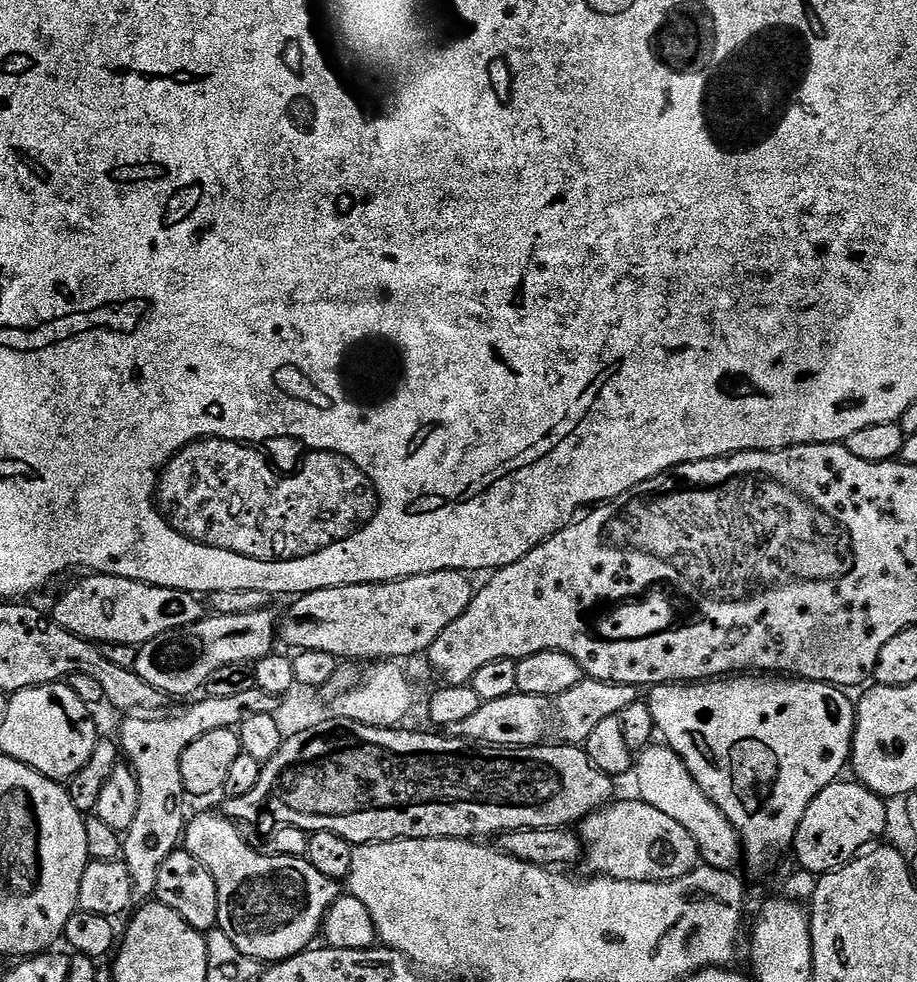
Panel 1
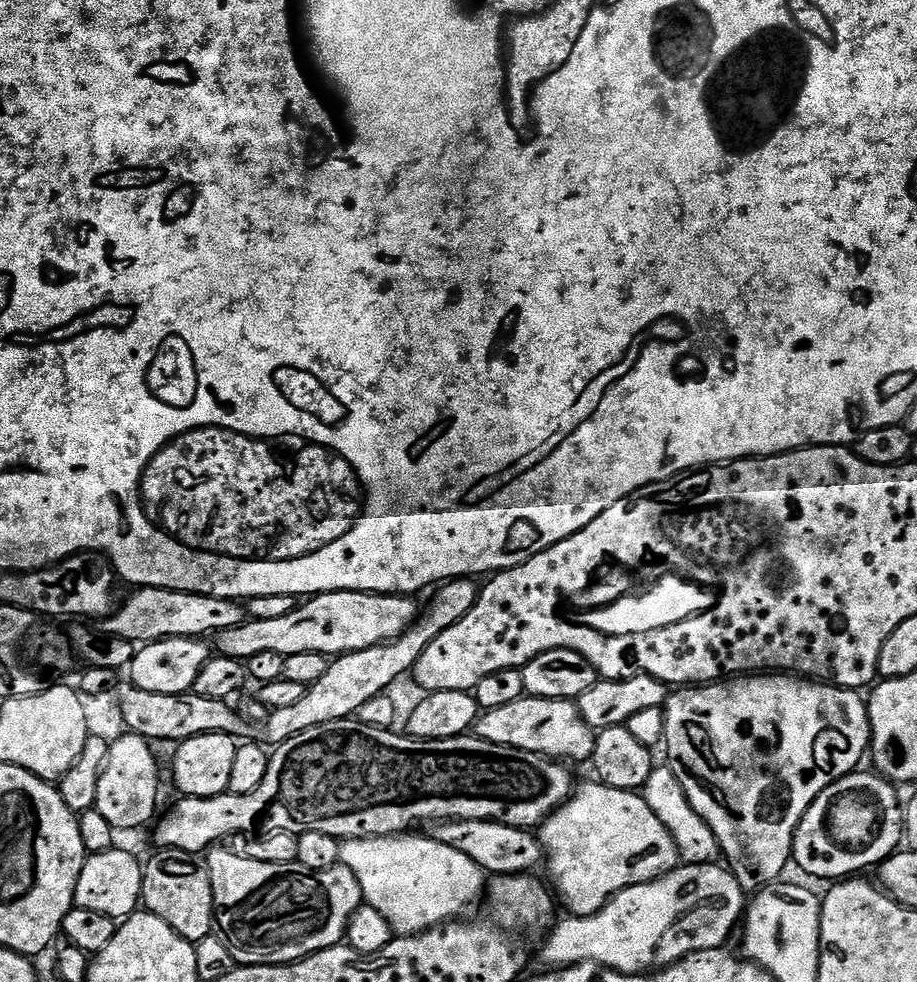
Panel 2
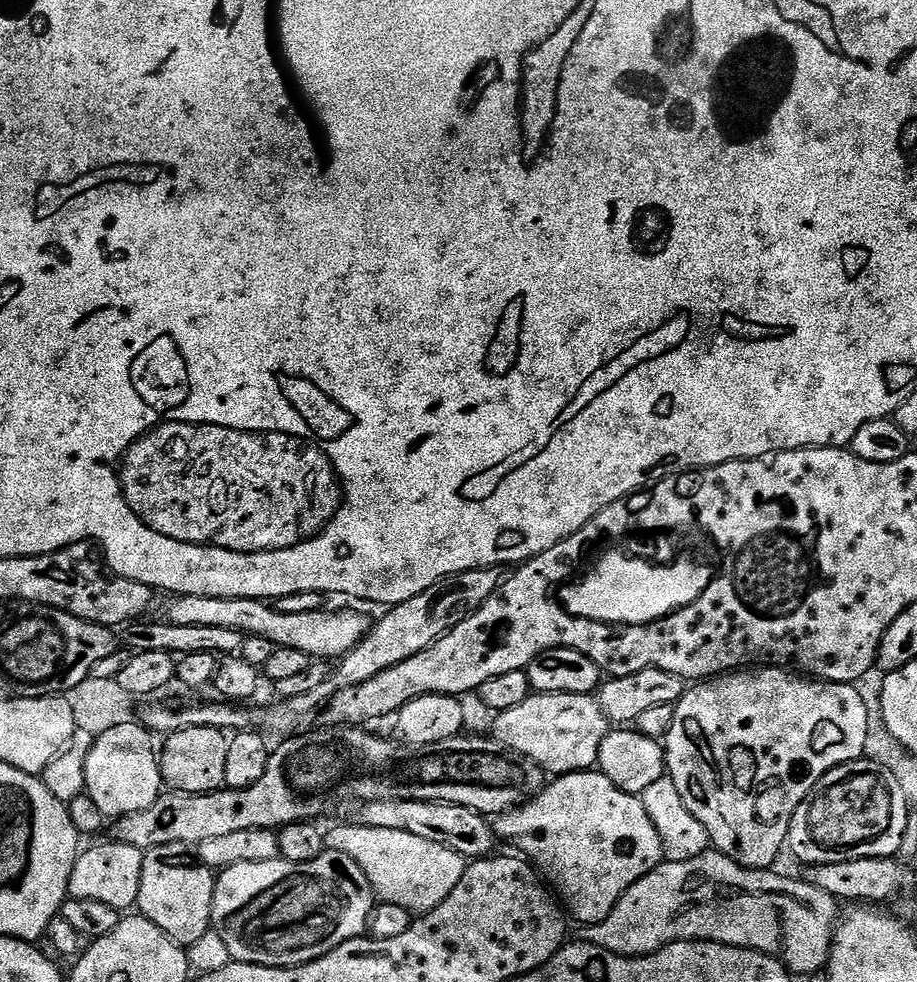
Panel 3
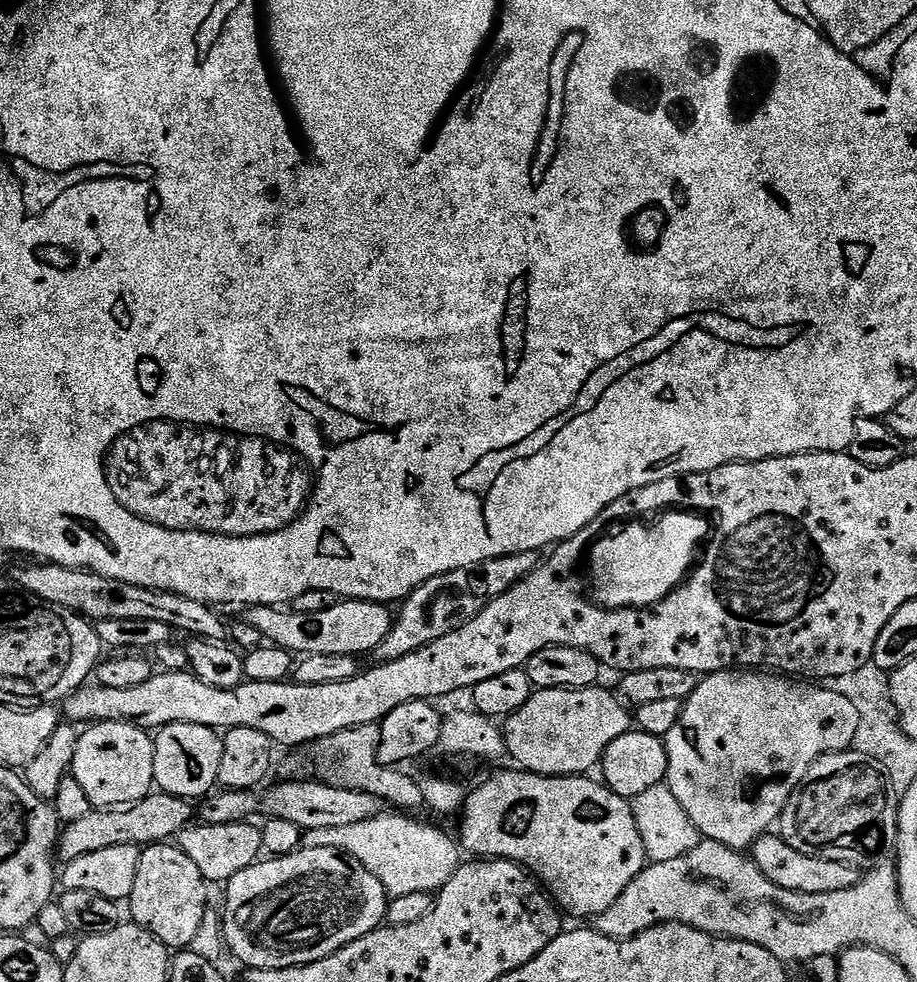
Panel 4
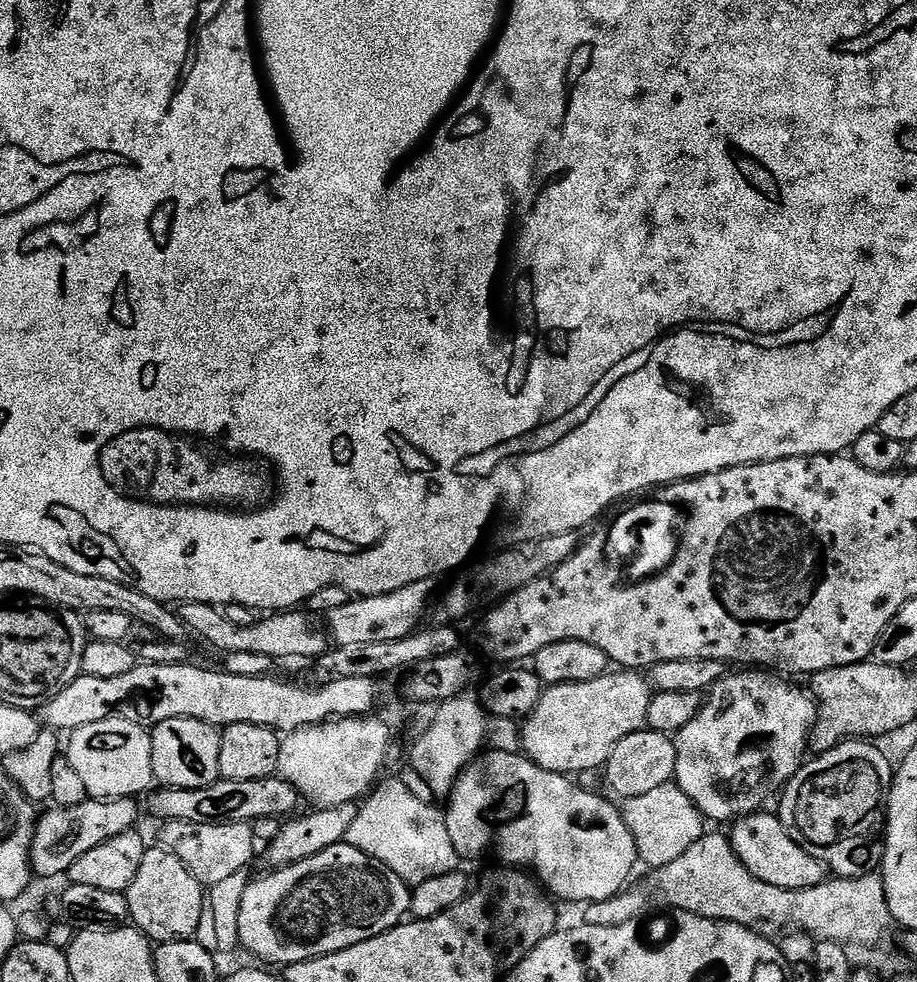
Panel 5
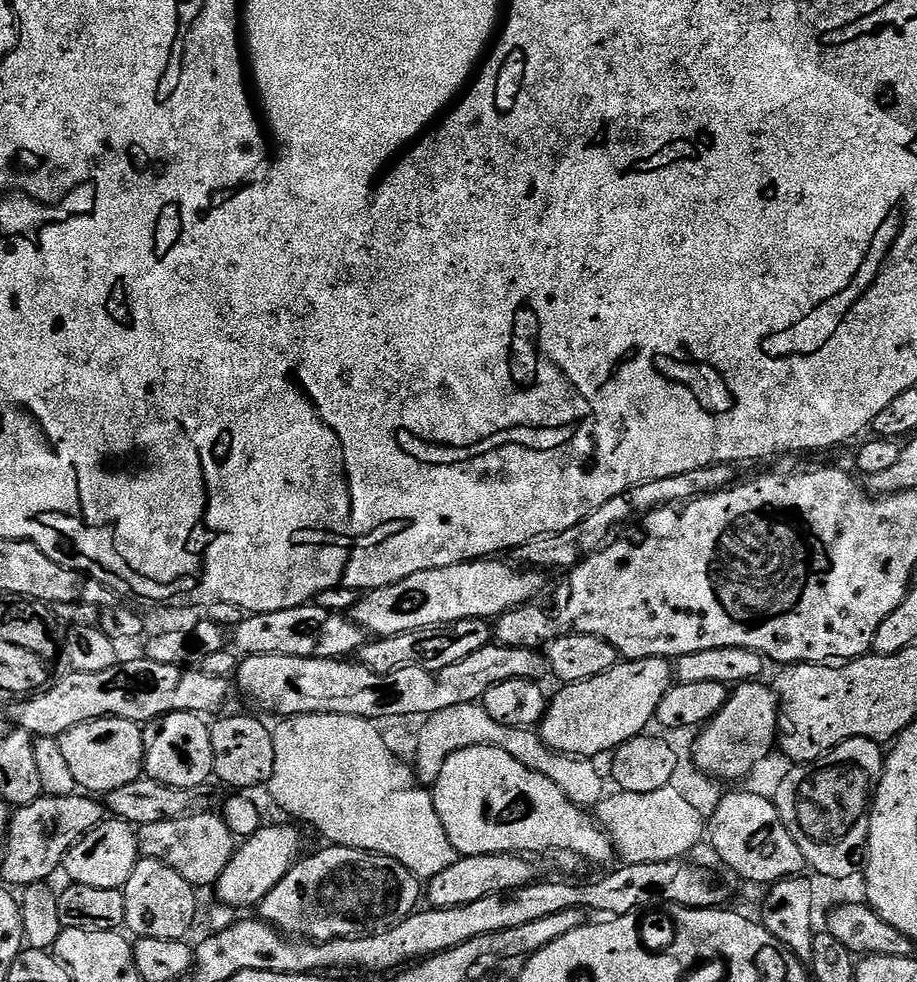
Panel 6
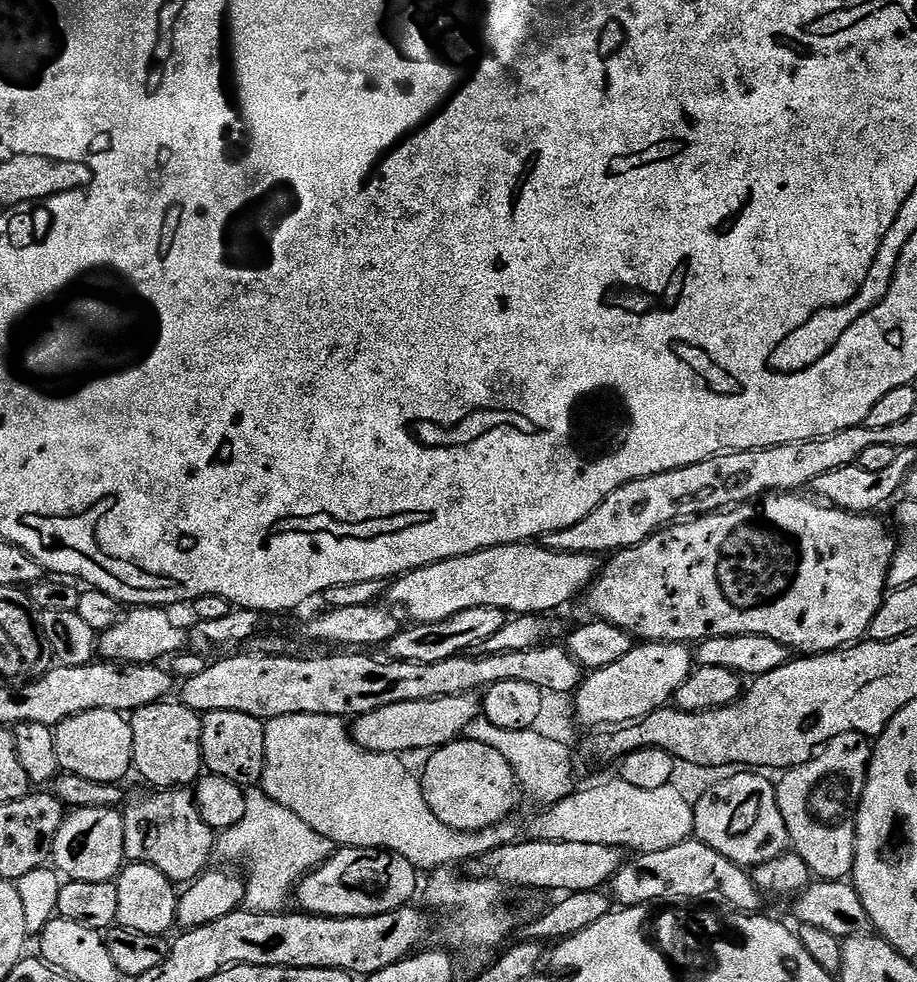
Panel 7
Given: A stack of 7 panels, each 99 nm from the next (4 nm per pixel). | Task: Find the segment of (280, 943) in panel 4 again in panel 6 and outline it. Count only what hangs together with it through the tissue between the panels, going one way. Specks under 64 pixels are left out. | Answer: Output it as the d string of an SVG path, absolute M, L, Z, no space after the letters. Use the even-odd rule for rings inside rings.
M324 846L321 852L316 852L313 856L305 855L292 865L292 869L286 874L286 878L282 878L282 882L278 882L278 886L274 886L274 890L270 890L270 894L266 894L266 898L258 906L259 919L264 923L275 926L285 936L292 938L303 938L313 942L322 940L341 940L347 936L367 936L374 932L379 932L381 928L391 928L393 924L398 924L405 920L407 916L411 916L417 911L419 900L422 900L422 881L410 870L406 870L406 866L402 866L402 862L398 862L389 856L379 856L376 852L363 852L357 848L337 848L335 846Z

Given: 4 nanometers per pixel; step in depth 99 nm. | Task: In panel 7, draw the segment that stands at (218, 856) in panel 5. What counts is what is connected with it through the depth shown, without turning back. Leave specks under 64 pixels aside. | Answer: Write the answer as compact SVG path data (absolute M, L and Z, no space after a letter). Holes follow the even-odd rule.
M187 787L149 793L149 796L140 796L137 800L129 799L123 809L125 857L162 870L162 874L177 885L195 882L213 863L212 851L215 853L218 848L217 833L202 818L195 795Z

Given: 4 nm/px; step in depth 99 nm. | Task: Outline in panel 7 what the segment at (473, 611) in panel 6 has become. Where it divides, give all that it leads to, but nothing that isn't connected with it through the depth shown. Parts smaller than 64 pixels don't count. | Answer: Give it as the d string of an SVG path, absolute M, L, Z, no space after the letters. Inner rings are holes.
M536 542L503 544L406 572L393 583L396 584L393 588L391 585L387 589L386 600L405 617L408 615L409 621L418 624L442 622L454 614L462 614L462 610L474 610L478 606L494 606L516 616L552 614L555 608L570 603L579 592L580 595L587 593L601 567L601 557L591 552L555 552Z

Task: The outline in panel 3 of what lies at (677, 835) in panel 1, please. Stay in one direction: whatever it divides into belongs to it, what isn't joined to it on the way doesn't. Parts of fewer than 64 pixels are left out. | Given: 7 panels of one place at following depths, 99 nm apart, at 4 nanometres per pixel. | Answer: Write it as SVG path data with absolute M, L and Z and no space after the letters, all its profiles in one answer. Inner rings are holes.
M599 770L565 772L553 780L556 781L541 788L537 796L499 813L494 820L494 831L501 841L516 844L515 851L531 861L570 916L572 911L573 918L583 926L600 924L612 913L625 890L665 863L662 840L640 797L618 790Z

